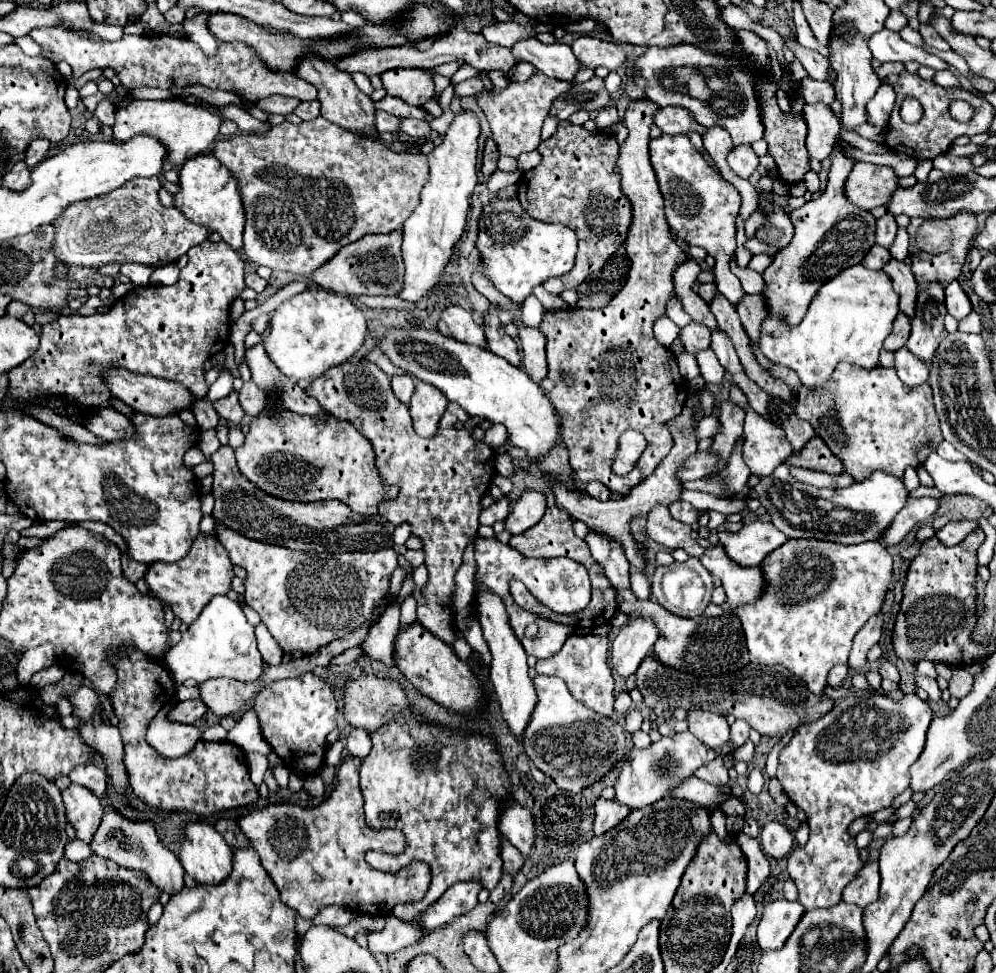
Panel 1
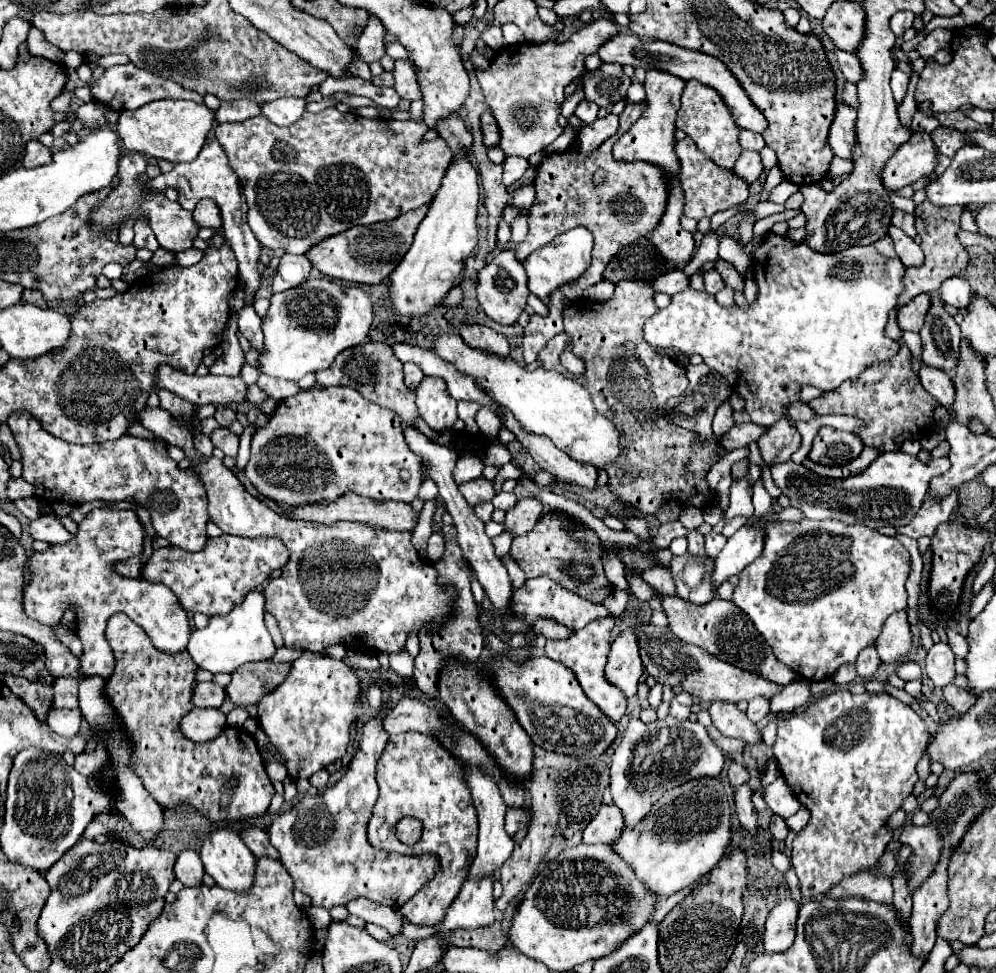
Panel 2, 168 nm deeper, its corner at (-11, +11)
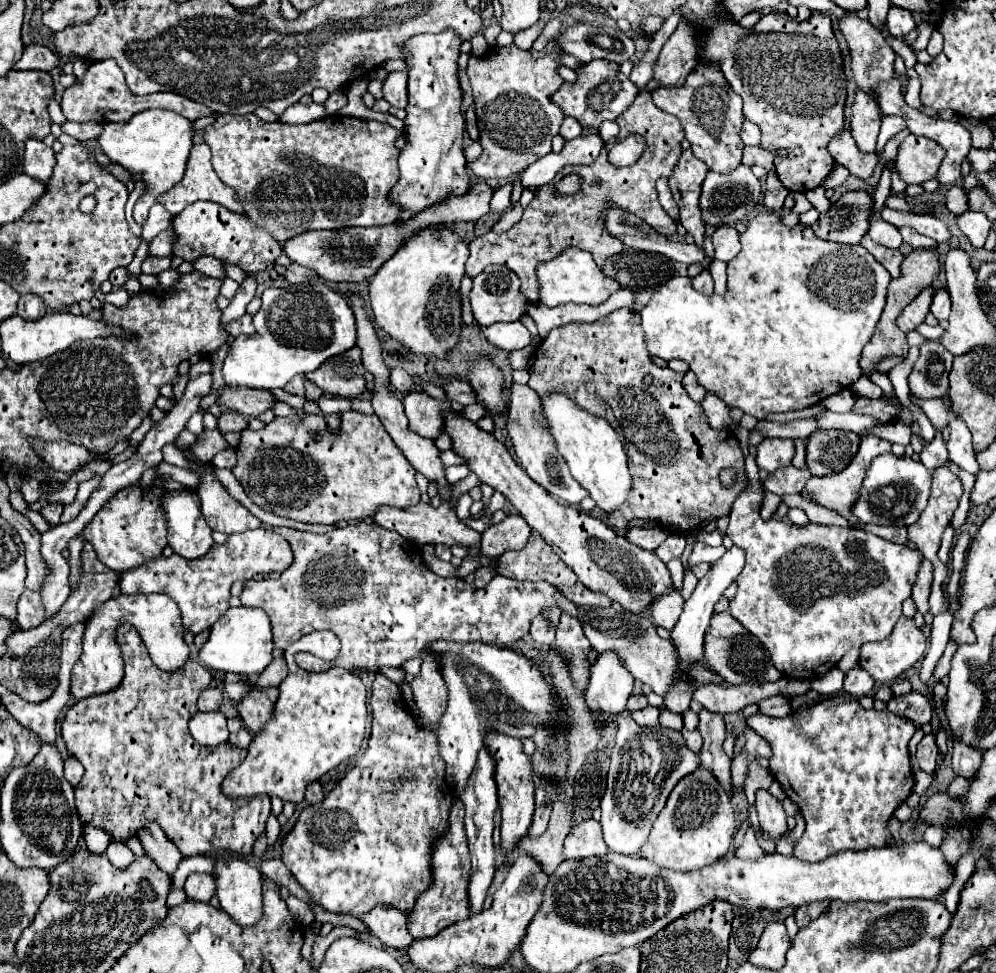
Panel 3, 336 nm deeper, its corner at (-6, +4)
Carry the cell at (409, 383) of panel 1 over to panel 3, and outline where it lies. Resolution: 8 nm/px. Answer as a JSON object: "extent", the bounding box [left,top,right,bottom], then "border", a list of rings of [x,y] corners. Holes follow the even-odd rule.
{"extent":[391,368,413,394],"border":[[[393,368],[393,370],[391,370],[391,386],[393,386],[397,392],[405,394],[405,392],[409,392],[409,390],[413,388],[413,378],[411,378],[403,368]]]}

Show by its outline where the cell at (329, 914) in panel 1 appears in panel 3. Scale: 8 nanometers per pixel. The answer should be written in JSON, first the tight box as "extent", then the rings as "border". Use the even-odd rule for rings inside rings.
{"extent":[361,906,413,950],"border":[[[377,906],[361,916],[361,922],[367,926],[369,934],[377,936],[389,948],[405,950],[413,942],[411,934],[407,932],[407,914],[395,908]]]}

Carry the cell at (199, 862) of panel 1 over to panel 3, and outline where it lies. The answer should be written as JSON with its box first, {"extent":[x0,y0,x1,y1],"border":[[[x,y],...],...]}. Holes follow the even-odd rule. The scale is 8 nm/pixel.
{"extent":[213,856,261,926],"border":[[[217,856],[213,866],[213,878],[217,884],[217,898],[221,908],[241,926],[251,926],[261,916],[261,872],[243,858]]]}

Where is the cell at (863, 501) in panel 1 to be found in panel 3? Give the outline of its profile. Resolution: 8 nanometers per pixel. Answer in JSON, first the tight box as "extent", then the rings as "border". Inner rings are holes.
{"extent":[851,454,931,526],"border":[[[895,454],[877,456],[867,470],[867,476],[861,486],[861,494],[857,502],[851,506],[853,516],[863,524],[879,524],[879,526],[909,526],[919,520],[919,514],[927,506],[931,488],[931,474],[921,464],[911,460],[909,456],[897,458]]]}

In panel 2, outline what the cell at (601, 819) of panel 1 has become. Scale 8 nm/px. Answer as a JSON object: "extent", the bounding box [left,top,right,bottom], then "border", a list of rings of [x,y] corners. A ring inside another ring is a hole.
{"extent":[582,805,624,843],"border":[[[602,805],[594,819],[582,831],[582,843],[616,843],[622,833],[624,821],[616,805]]]}

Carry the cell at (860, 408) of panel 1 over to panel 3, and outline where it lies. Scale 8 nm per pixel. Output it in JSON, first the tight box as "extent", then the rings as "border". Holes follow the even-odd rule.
{"extent":[853,396,901,424],"border":[[[881,396],[879,400],[871,400],[871,398],[857,398],[855,406],[853,406],[855,414],[867,414],[871,418],[875,418],[879,424],[893,424],[899,414],[901,414],[901,404],[899,400]]]}

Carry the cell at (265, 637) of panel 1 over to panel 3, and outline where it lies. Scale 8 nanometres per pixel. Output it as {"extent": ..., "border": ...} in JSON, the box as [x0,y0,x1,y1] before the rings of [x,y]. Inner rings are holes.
{"extent":[257,658,287,686],"border":[[[275,658],[257,678],[257,686],[279,686],[287,676],[287,664],[283,658]]]}

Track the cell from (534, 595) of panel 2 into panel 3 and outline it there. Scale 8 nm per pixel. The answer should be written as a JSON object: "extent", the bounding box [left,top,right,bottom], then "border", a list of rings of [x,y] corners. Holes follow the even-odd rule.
{"extent":[179,446,577,672],"border":[[[187,446],[179,450],[189,464],[201,468],[195,470],[199,474],[197,496],[211,530],[229,536],[251,528],[265,528],[281,534],[289,542],[295,556],[293,564],[277,579],[246,580],[241,602],[267,612],[273,628],[273,644],[281,650],[315,630],[333,632],[341,640],[341,652],[335,660],[323,662],[323,670],[333,666],[347,670],[361,666],[369,672],[379,666],[399,668],[405,660],[425,654],[439,640],[513,646],[527,636],[533,618],[545,608],[557,606],[569,616],[577,616],[577,606],[547,582],[519,582],[497,574],[485,588],[477,590],[465,578],[441,578],[425,568],[417,544],[377,524],[355,522],[327,534],[269,528],[269,524],[255,518],[235,500],[217,480],[215,472],[195,460]]]}

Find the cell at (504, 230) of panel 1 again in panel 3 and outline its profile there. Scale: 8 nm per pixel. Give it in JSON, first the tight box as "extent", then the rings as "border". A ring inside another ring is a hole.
{"extent":[537,248,619,306],"border":[[[565,248],[557,258],[541,262],[537,266],[537,282],[539,282],[539,302],[545,306],[559,306],[559,304],[603,304],[617,288],[619,282],[603,276],[603,272],[593,262],[593,256],[587,250],[579,248]]]}

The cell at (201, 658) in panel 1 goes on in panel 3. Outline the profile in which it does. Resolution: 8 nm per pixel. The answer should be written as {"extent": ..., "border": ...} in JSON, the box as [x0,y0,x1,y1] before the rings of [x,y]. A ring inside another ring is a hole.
{"extent":[199,608,273,676],"border":[[[229,608],[211,628],[209,640],[199,650],[199,660],[213,672],[235,672],[241,676],[261,674],[273,660],[273,642],[269,616],[261,608]]]}

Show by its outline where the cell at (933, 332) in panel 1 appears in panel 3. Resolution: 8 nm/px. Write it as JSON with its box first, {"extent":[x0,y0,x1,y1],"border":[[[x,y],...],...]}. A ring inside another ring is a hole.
{"extent":[909,340,953,398],"border":[[[927,340],[919,346],[919,358],[909,374],[909,388],[917,398],[937,398],[947,394],[947,376],[953,356],[939,340]]]}

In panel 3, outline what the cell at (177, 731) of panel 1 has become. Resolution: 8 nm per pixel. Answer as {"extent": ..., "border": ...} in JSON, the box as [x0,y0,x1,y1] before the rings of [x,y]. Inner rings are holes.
{"extent":[189,712,227,746],"border":[[[197,712],[189,722],[193,740],[201,746],[219,746],[227,742],[227,718],[221,712]]]}

